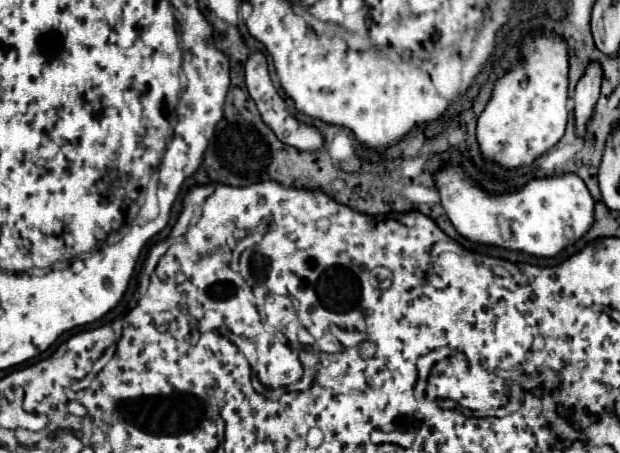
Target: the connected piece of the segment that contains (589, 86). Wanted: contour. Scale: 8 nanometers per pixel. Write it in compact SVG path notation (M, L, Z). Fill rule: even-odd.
M589 61L583 77L579 79L577 87L575 87L575 125L577 125L577 133L583 135L585 133L585 123L589 121L593 107L599 99L599 89L601 89L601 79L603 79L603 69L597 61Z

